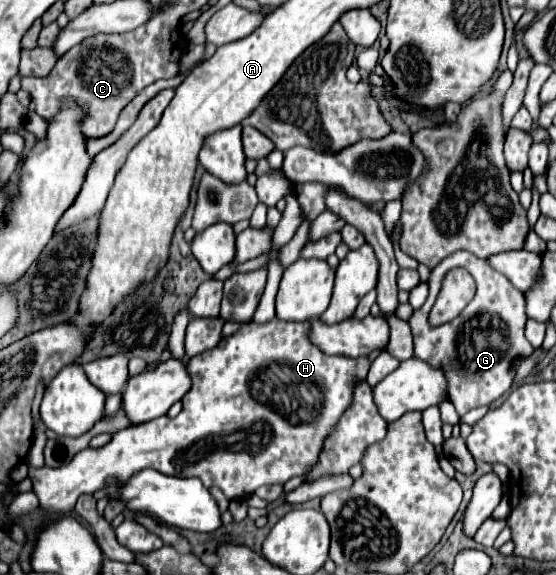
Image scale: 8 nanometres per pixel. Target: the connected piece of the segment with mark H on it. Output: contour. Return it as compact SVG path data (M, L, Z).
M274 318L268 324L246 322L236 334L222 338L222 342L210 352L190 358L186 368L192 386L184 394L184 408L176 418L162 416L118 430L106 446L96 450L84 448L62 468L28 468L34 492L40 498L40 512L46 516L68 514L80 494L94 494L104 486L106 478L114 476L126 480L144 468L154 468L178 478L200 478L206 488L220 488L228 500L246 498L260 486L284 484L292 476L302 476L312 464L316 464L324 438L350 406L352 386L356 380L366 378L370 362L368 358L352 360L346 356L326 356L310 340L306 322L282 322Z

